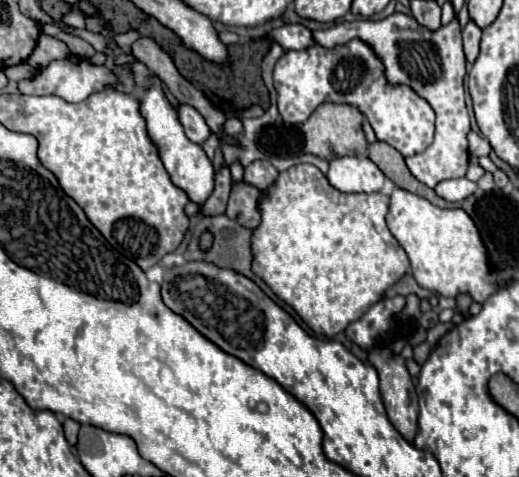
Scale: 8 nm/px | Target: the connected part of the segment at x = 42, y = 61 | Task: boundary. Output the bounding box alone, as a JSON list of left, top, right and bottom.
[28,34,70,68]

